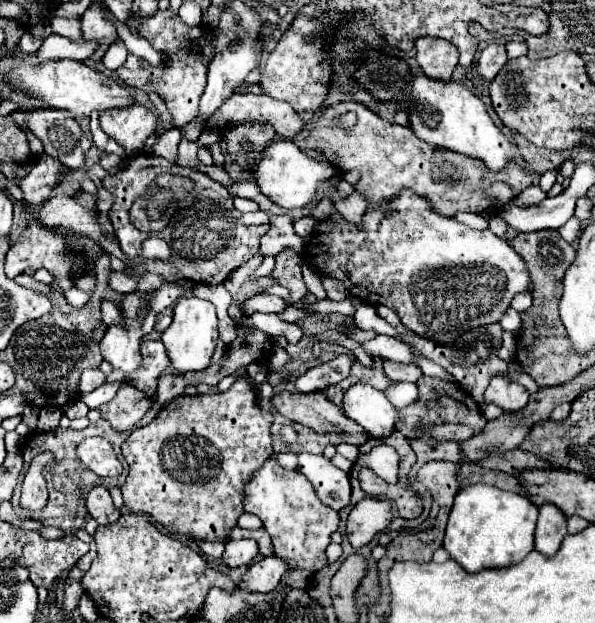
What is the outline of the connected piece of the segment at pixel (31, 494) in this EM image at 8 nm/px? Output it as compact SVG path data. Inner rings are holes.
M38 452L34 460L30 462L24 482L22 482L22 494L20 494L20 510L24 514L40 512L46 508L46 480L44 480L44 468L54 462L52 452Z

